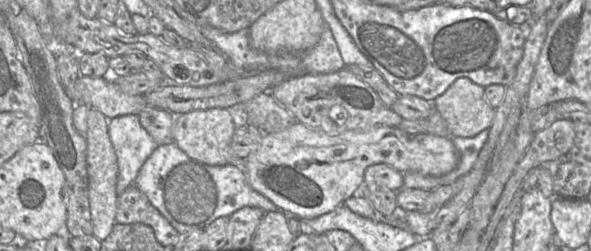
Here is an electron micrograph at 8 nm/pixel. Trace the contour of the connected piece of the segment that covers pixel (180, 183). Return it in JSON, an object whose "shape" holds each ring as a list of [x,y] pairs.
{"shape":[[[174,142],[156,146],[139,170],[134,184],[179,234],[203,231],[215,219],[246,206],[260,208],[264,212],[278,210],[249,185],[240,166],[203,164],[190,158]]]}

